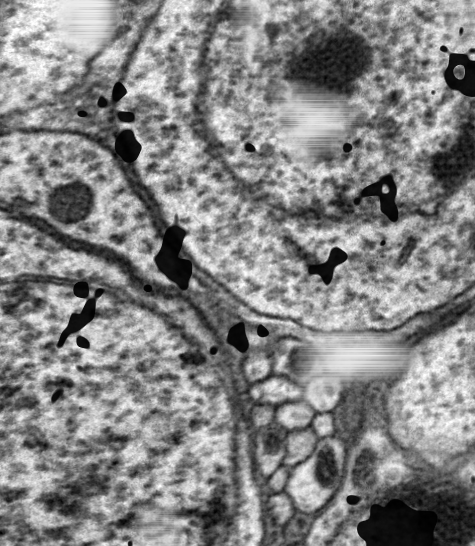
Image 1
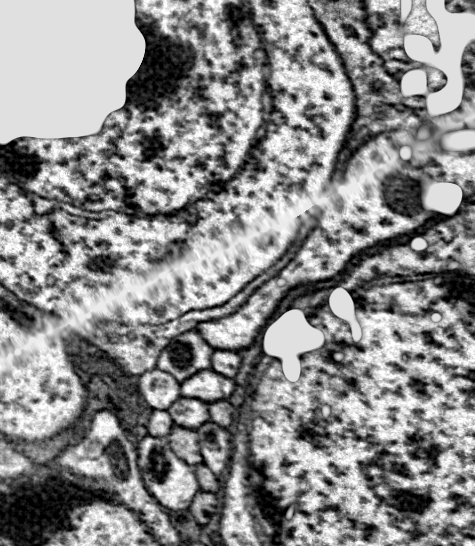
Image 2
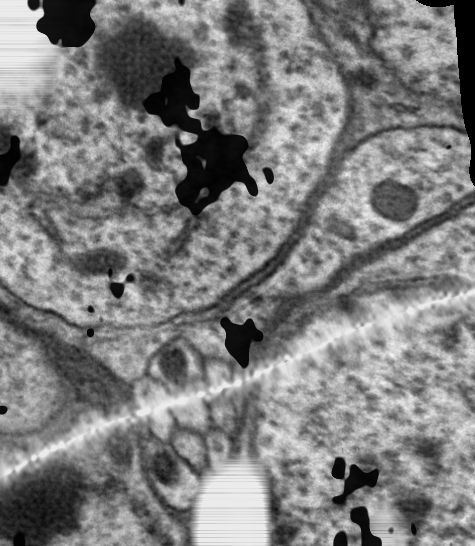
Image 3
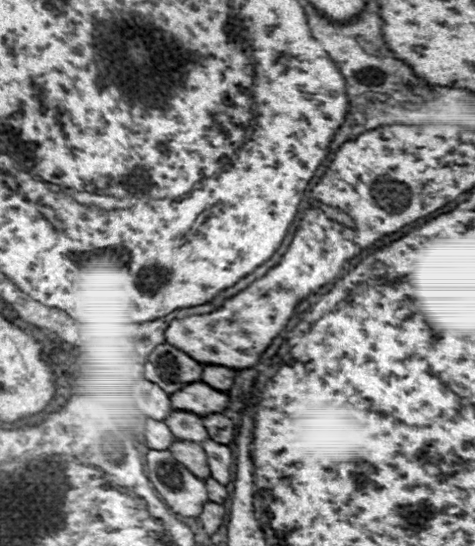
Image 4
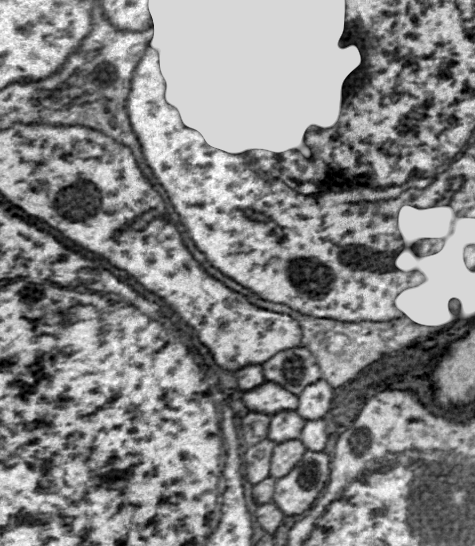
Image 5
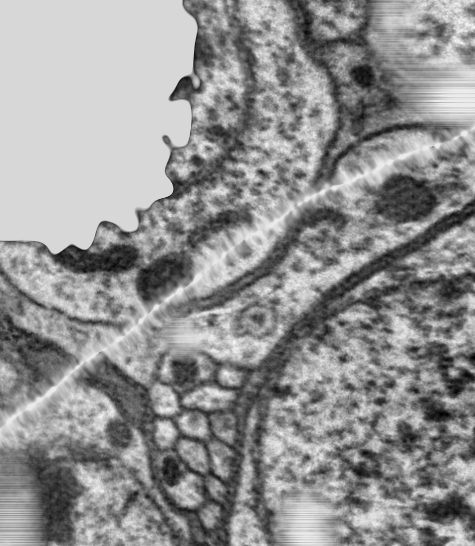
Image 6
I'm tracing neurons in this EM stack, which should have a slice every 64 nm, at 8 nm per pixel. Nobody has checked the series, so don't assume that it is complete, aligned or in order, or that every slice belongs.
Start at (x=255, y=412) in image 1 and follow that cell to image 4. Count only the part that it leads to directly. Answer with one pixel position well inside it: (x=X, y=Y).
(x=220, y=428)

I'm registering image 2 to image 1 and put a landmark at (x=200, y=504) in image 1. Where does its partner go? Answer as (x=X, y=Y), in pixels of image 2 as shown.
(x=281, y=501)

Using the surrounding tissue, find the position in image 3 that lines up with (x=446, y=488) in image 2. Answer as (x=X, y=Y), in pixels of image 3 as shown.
(x=448, y=488)

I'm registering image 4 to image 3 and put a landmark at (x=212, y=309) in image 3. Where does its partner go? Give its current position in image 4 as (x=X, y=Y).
(x=209, y=309)

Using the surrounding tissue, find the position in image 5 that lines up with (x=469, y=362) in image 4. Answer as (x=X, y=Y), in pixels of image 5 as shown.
(x=0, y=367)

